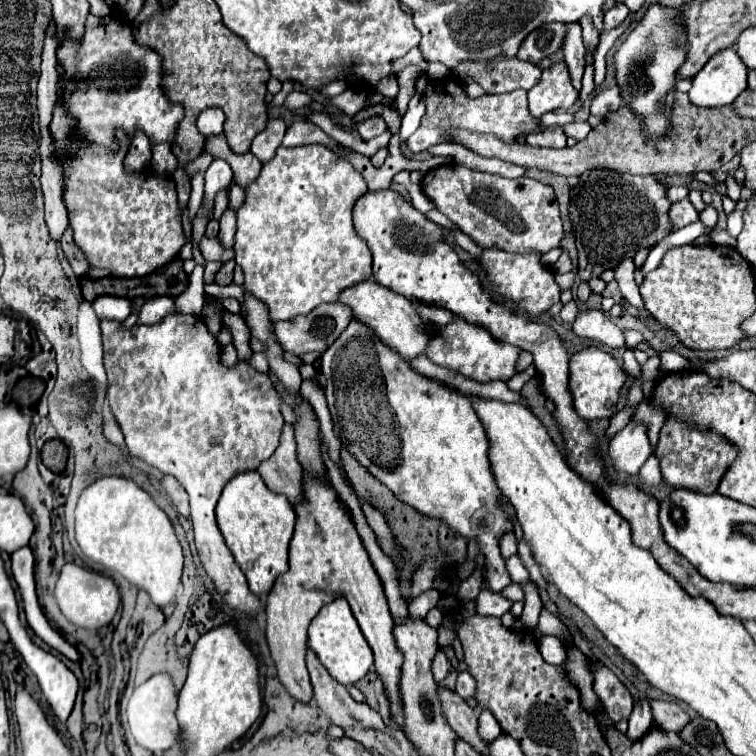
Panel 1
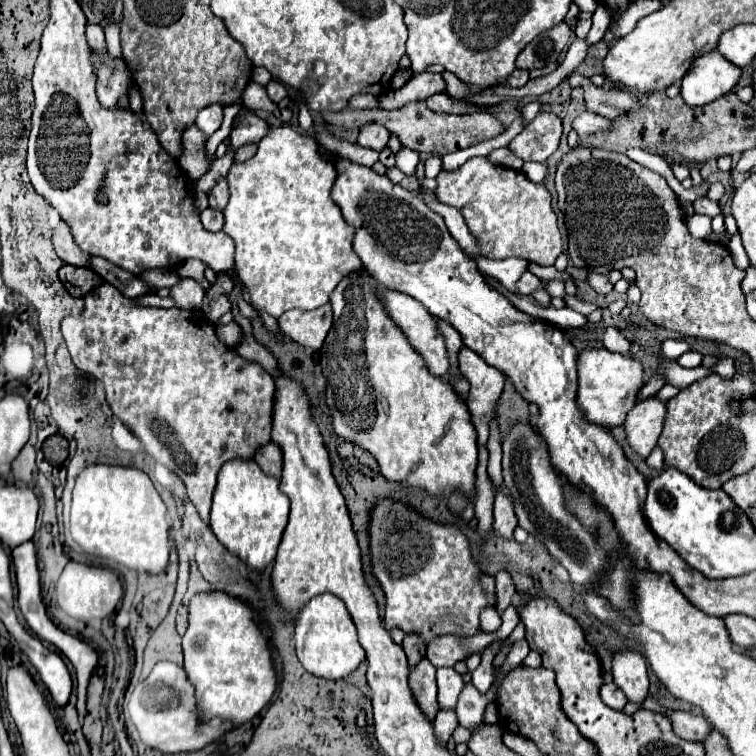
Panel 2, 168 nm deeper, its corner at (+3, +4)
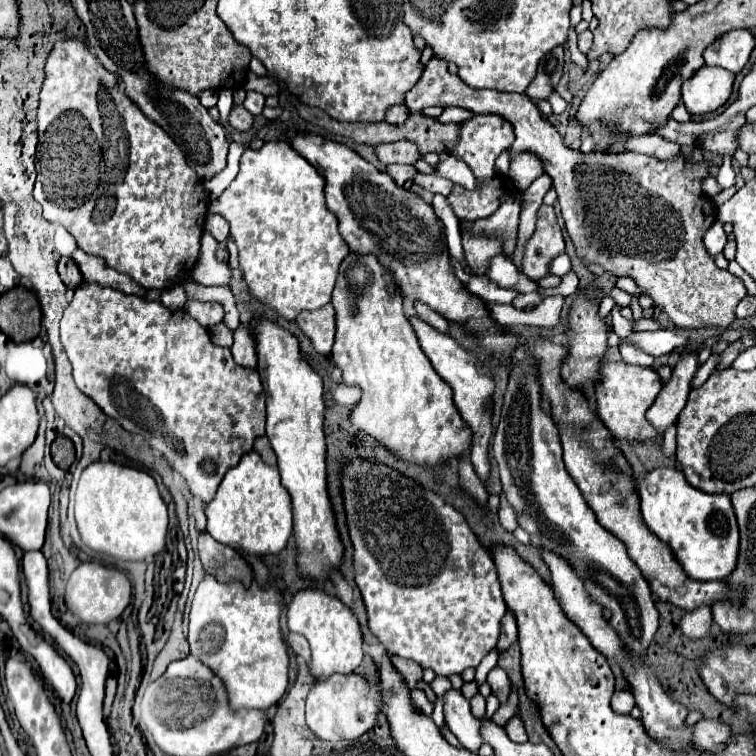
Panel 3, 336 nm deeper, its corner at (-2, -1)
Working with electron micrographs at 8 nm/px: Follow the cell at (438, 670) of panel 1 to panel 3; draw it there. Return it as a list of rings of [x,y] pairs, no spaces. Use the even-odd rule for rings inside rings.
[[[451,687],[443,695],[443,711],[447,727],[461,741],[461,745],[469,751],[477,751],[483,741],[479,737],[479,721],[473,717],[469,707],[469,699],[465,699],[459,689]]]

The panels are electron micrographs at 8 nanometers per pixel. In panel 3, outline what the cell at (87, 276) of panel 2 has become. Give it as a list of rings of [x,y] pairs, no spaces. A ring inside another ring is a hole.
[[[63,257],[59,261],[59,275],[61,281],[67,285],[67,289],[77,289],[79,285],[83,285],[83,275],[79,273],[77,265],[69,261],[69,257]]]

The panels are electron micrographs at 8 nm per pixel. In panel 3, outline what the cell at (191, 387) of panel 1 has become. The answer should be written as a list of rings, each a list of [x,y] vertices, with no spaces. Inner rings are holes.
[[[83,283],[81,287],[75,289],[73,301],[69,303],[69,307],[63,313],[61,319],[61,343],[69,355],[69,361],[73,365],[73,379],[77,383],[77,387],[89,395],[109,417],[113,417],[123,429],[127,429],[129,433],[139,433],[143,435],[143,439],[155,447],[161,455],[165,455],[165,459],[171,463],[171,467],[175,471],[181,473],[181,477],[189,483],[189,489],[195,497],[199,497],[203,503],[209,503],[215,497],[215,491],[219,487],[219,483],[223,481],[223,475],[227,469],[235,467],[239,463],[239,459],[253,451],[253,443],[257,437],[265,435],[265,389],[259,377],[257,369],[247,369],[241,367],[233,361],[231,351],[227,347],[217,347],[211,343],[211,335],[209,329],[201,327],[185,309],[179,311],[171,311],[167,309],[161,301],[145,301],[137,295],[127,295],[119,289],[111,289],[111,287],[101,287],[95,283]]]

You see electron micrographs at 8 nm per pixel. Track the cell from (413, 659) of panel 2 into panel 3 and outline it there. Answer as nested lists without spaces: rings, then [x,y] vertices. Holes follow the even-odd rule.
[[[413,689],[413,691],[411,691],[411,695],[413,695],[413,703],[415,703],[415,707],[417,707],[419,711],[423,711],[423,713],[431,715],[431,711],[433,711],[433,703],[429,703],[429,701],[427,701],[425,691],[422,691],[421,689]]]

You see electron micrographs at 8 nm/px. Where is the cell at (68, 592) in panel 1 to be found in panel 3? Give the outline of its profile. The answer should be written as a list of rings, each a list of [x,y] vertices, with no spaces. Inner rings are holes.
[[[81,563],[69,577],[65,587],[65,605],[67,609],[77,615],[85,623],[101,623],[107,625],[109,621],[117,619],[125,607],[131,601],[131,583],[129,579],[113,569],[105,567],[101,563]]]

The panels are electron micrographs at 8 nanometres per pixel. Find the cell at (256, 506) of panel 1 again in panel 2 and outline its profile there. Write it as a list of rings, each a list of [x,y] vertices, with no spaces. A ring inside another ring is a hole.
[[[232,460],[218,472],[210,510],[210,530],[252,570],[264,570],[274,560],[282,532],[288,524],[290,502],[278,484],[280,482],[274,476],[266,476],[254,460]]]

